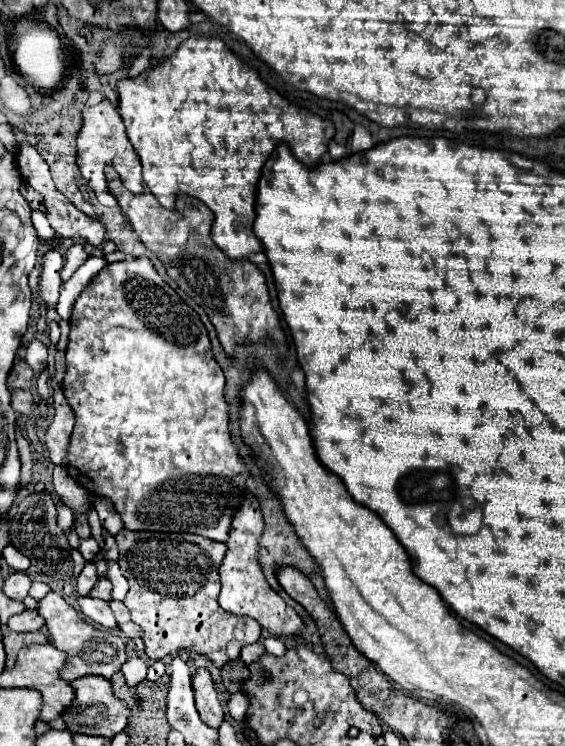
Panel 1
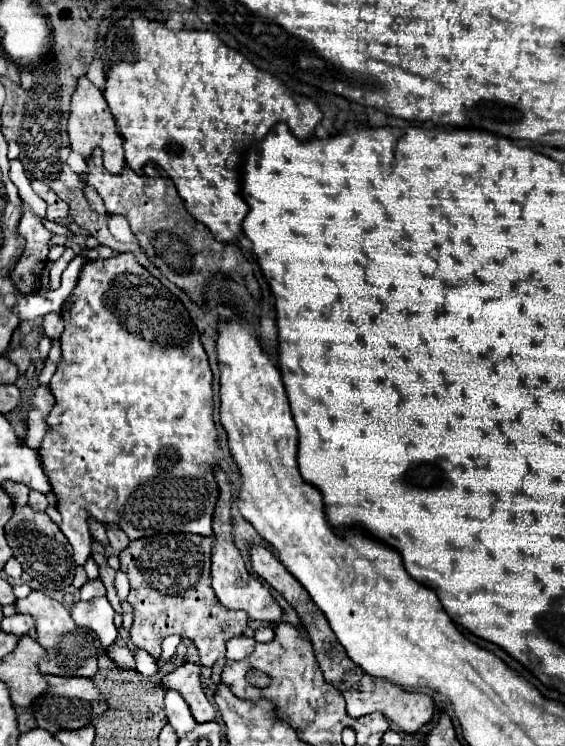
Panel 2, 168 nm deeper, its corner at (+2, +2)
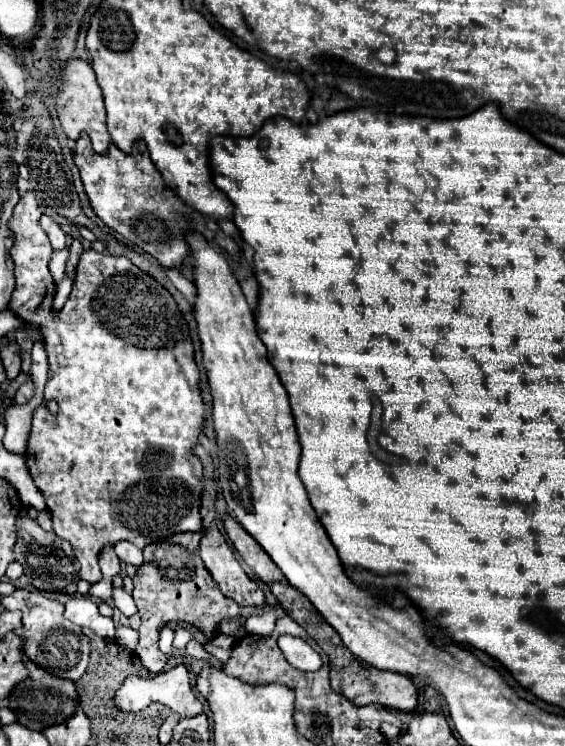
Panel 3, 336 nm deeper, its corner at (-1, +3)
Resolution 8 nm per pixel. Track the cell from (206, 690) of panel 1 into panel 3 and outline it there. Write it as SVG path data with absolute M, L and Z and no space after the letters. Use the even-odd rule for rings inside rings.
M177 665L173 669L169 669L167 673L159 673L153 679L143 679L137 675L131 675L123 687L115 693L115 703L119 709L123 711L139 711L143 707L147 707L149 703L165 703L167 707L171 707L175 713L179 713L181 717L195 717L203 713L203 703L197 699L193 687L191 687L191 677L185 665Z

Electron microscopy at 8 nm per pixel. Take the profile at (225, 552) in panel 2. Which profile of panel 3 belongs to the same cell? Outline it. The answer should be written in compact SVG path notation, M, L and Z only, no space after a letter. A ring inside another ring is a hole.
M203 445L195 447L195 455L201 459L203 467L205 467L205 491L203 491L203 501L201 501L201 517L203 517L203 525L205 525L205 537L201 539L201 557L203 563L207 567L207 571L211 573L211 577L217 581L217 585L221 587L221 593L233 601L237 601L243 607L265 607L265 595L259 587L255 587L253 591L247 591L247 573L241 569L239 561L233 555L233 549L229 547L229 543L225 541L223 533L215 527L215 497L217 497L217 481L215 481L215 465L211 455L203 449Z

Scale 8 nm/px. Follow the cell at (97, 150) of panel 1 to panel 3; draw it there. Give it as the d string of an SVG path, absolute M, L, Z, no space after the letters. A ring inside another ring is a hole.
M77 57L71 59L65 67L63 79L65 79L65 85L57 93L57 101L55 101L63 131L73 141L77 141L81 133L87 133L91 137L93 149L97 153L105 155L109 145L113 143L113 139L107 131L107 115L105 115L105 105L103 105L103 97L101 97L101 87L97 83L97 77L95 77L95 71L93 71L91 63L85 61L85 59L77 59Z

